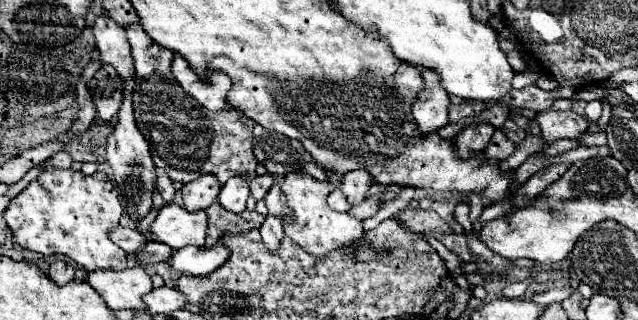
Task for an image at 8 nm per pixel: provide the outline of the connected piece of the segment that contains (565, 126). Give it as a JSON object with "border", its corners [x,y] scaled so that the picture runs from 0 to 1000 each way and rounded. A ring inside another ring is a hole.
{"border":[[[848,347],[842,366],[854,447],[867,447],[873,434],[908,441],[914,416],[923,409],[923,372],[904,359],[898,347]]]}

